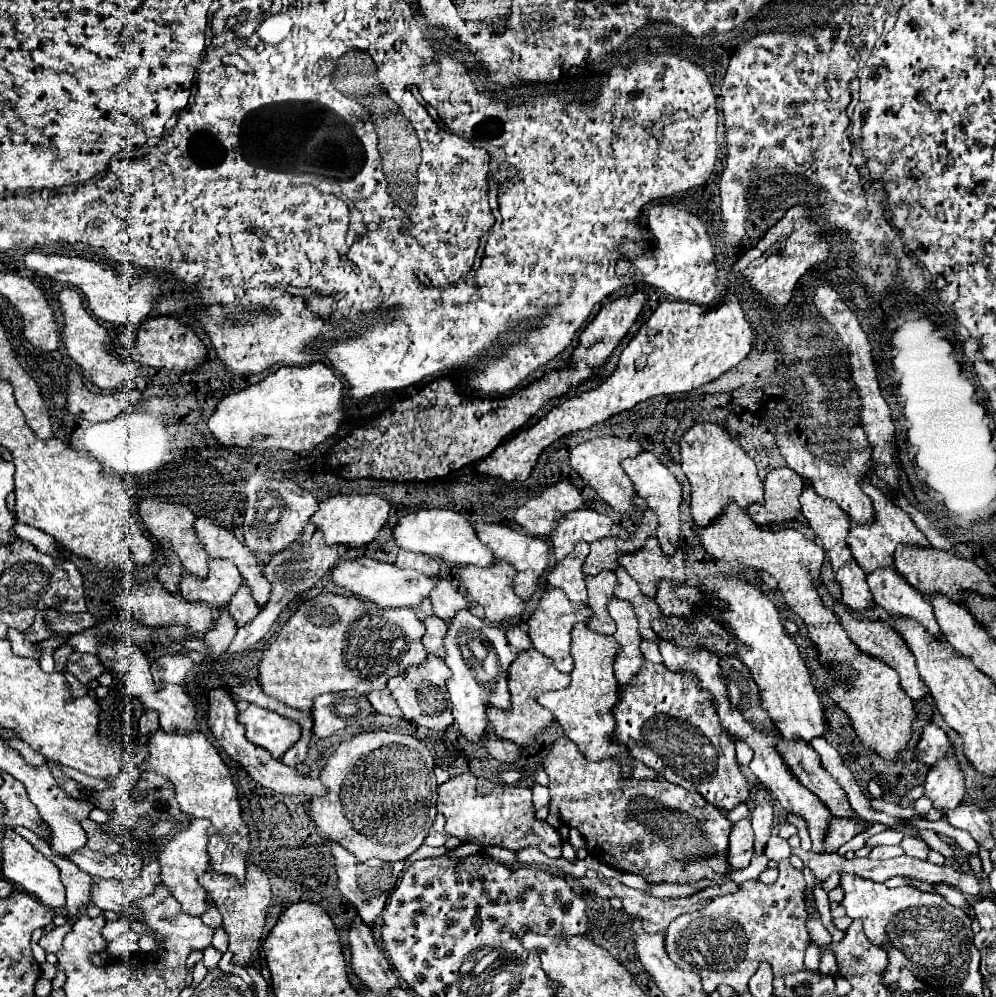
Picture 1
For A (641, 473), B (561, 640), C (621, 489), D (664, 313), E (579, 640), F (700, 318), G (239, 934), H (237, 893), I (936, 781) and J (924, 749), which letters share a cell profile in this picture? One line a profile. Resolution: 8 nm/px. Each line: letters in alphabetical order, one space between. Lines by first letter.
A
B
C
D F
E
G H
I
J

